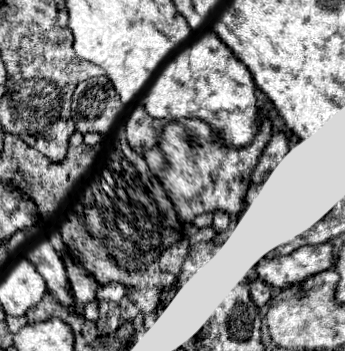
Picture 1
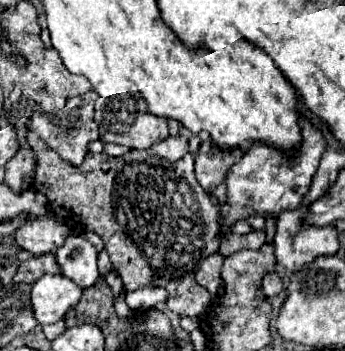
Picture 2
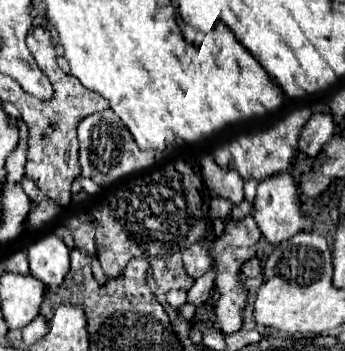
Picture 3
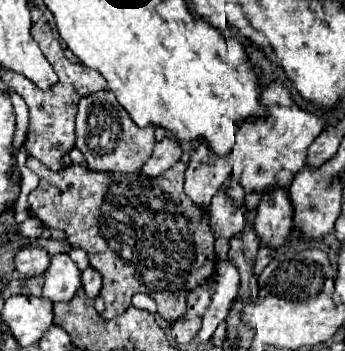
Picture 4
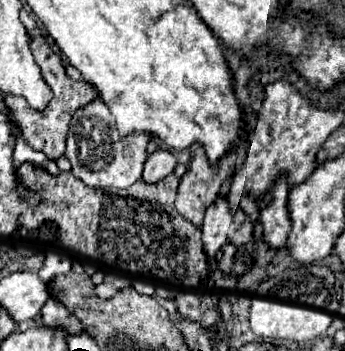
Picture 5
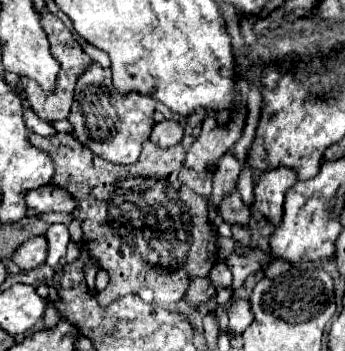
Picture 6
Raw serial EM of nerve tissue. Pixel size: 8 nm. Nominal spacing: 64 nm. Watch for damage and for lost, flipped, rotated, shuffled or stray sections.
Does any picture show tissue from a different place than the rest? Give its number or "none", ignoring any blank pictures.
none

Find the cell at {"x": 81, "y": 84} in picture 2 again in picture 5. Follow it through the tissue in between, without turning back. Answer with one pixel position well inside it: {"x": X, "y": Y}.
{"x": 46, "y": 132}

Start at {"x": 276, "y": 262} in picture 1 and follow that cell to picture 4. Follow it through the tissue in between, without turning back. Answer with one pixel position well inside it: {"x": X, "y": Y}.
{"x": 273, "y": 225}

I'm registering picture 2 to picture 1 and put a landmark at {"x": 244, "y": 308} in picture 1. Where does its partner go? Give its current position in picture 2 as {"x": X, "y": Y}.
{"x": 257, "y": 295}

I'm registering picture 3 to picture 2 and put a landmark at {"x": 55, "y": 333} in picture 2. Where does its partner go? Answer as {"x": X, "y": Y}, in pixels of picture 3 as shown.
{"x": 29, "y": 337}

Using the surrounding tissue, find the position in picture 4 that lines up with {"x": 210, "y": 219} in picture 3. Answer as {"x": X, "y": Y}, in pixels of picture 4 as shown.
{"x": 213, "y": 257}

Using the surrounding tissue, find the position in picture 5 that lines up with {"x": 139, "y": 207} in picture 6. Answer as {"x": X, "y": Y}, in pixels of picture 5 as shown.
{"x": 134, "y": 233}

